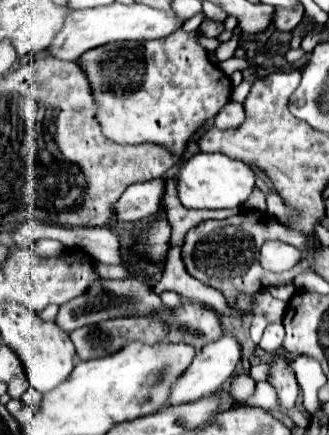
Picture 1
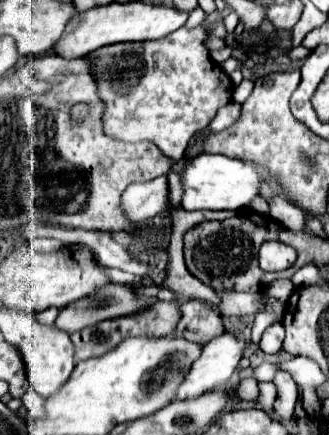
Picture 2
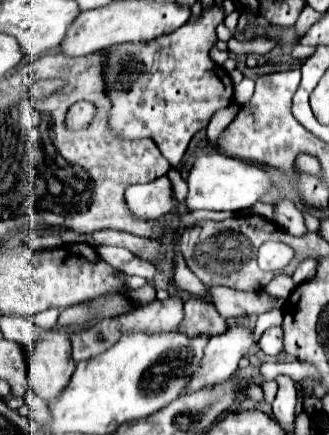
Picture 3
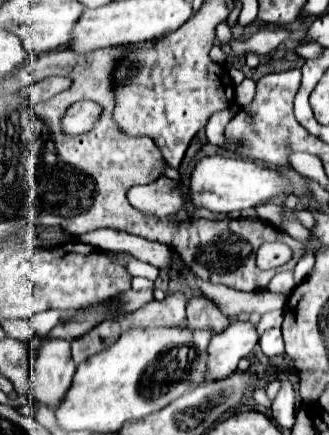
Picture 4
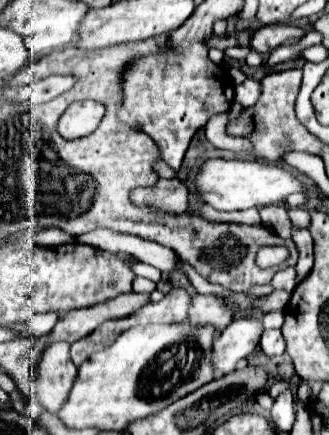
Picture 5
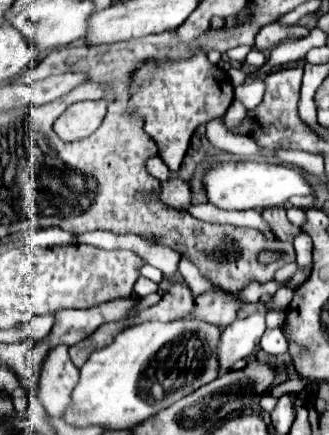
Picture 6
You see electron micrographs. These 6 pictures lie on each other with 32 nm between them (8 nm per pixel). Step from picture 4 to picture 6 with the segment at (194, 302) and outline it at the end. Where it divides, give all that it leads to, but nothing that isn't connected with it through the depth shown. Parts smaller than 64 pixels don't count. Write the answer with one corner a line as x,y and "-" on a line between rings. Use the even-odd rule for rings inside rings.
256,281
248,282
240,292
230,292
220,286
214,286
206,294
196,296
194,318
226,328
236,320
238,310
244,304
257,303
260,296
262,296
262,284

